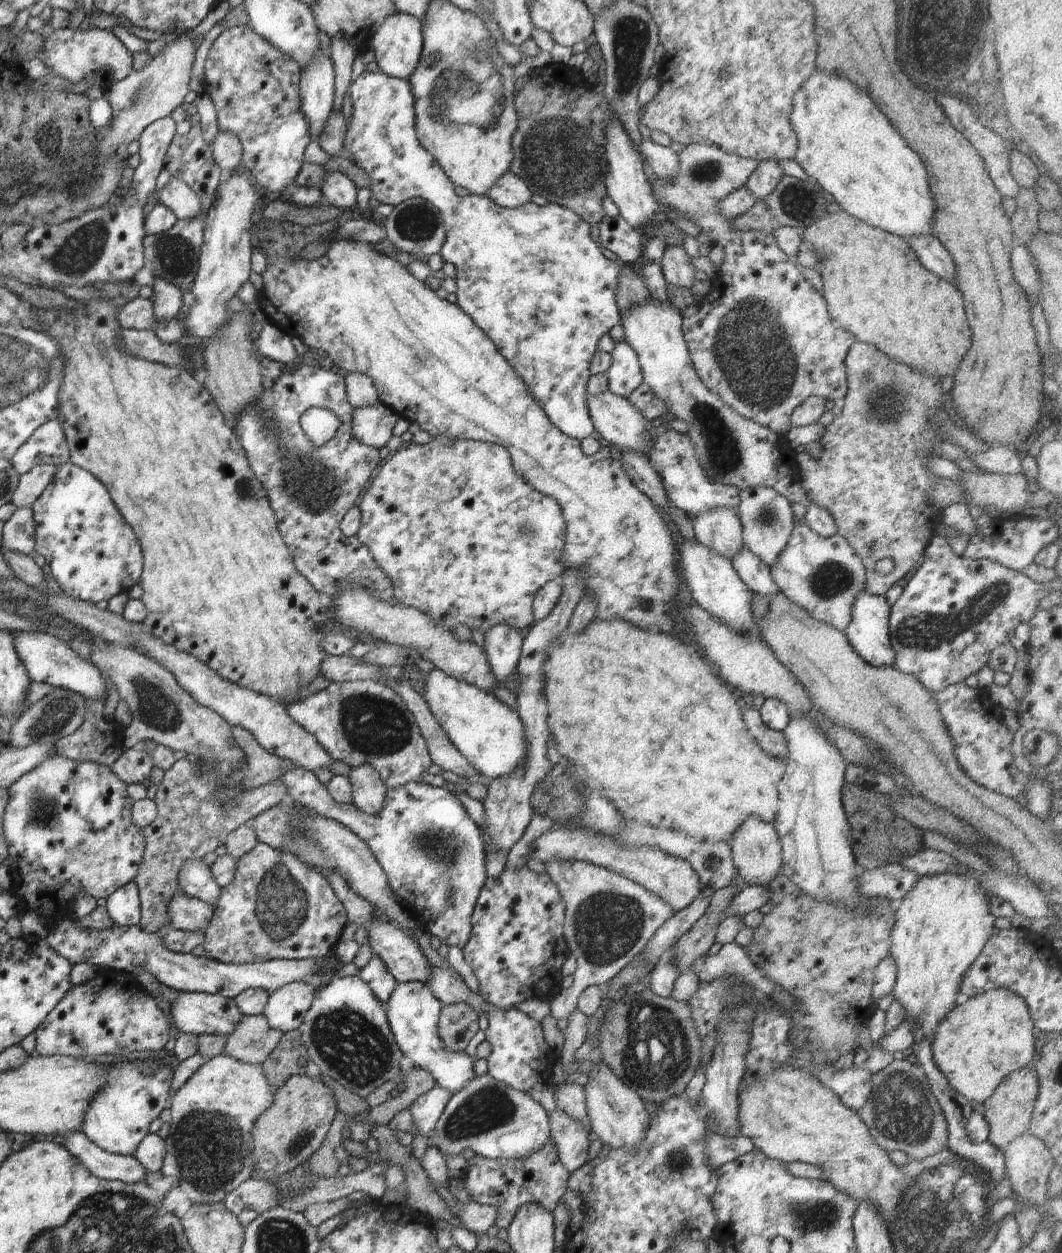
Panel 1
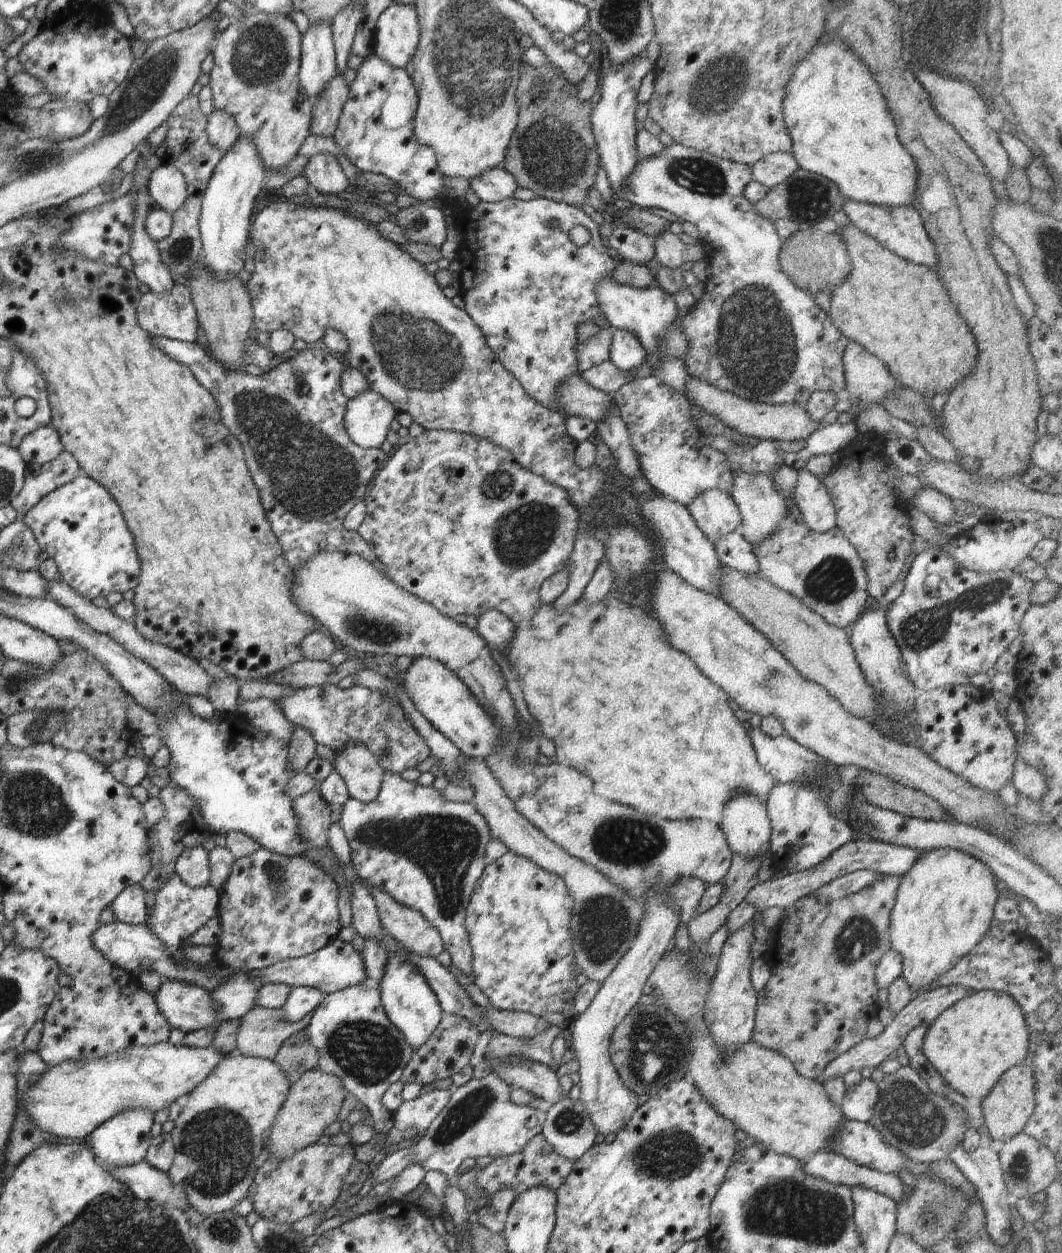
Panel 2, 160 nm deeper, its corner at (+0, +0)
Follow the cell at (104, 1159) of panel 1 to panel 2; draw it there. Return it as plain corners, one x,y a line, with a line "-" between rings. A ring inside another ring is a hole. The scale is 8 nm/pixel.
145,1161
131,1166
116,1166
108,1169
108,1174
124,1184
138,1200
152,1200
154,1192
170,1184
169,1176

